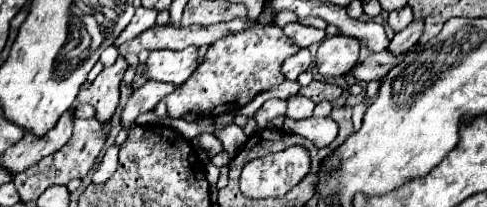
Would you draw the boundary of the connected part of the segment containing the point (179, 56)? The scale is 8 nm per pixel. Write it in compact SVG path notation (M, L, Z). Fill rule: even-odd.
M195 45L183 51L171 51L171 49L151 51L145 63L145 77L181 85L197 69L197 55L199 47Z

